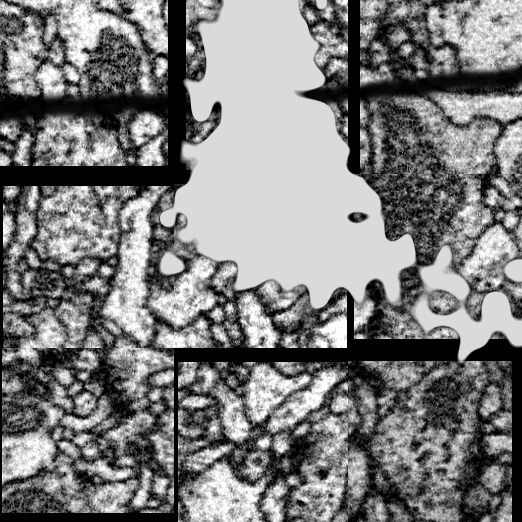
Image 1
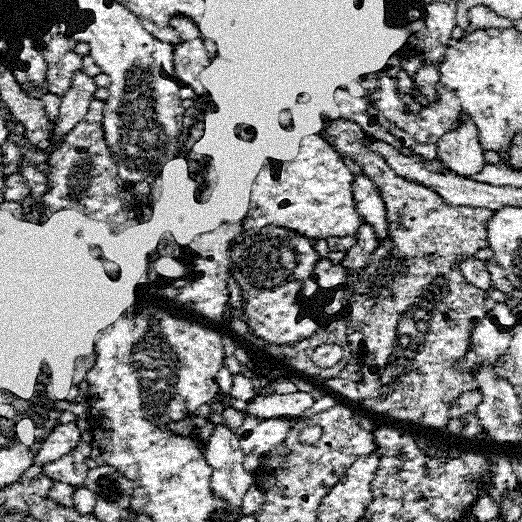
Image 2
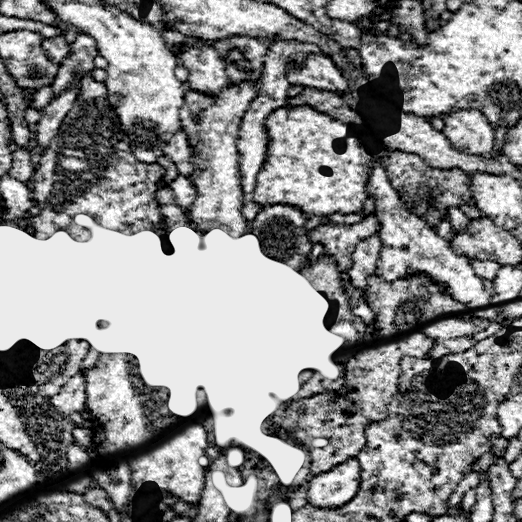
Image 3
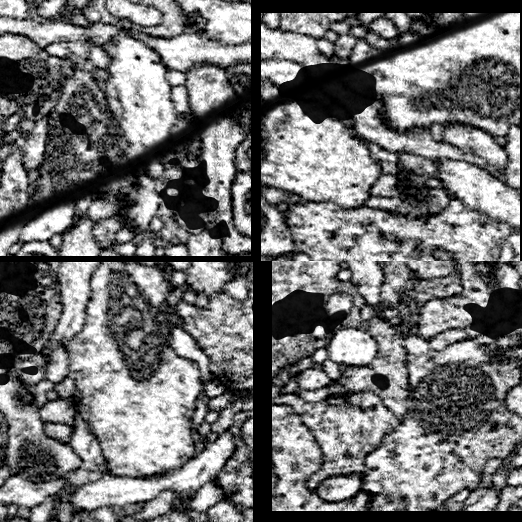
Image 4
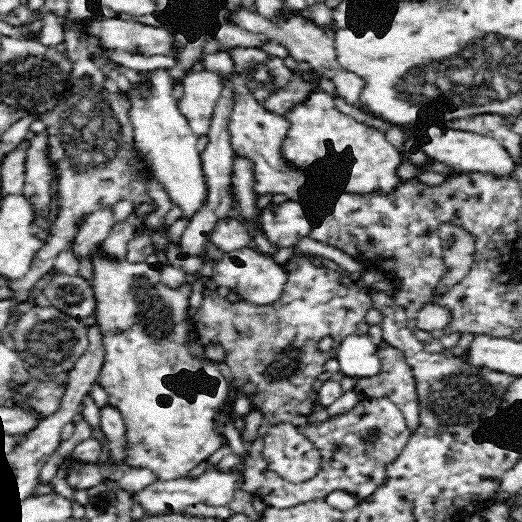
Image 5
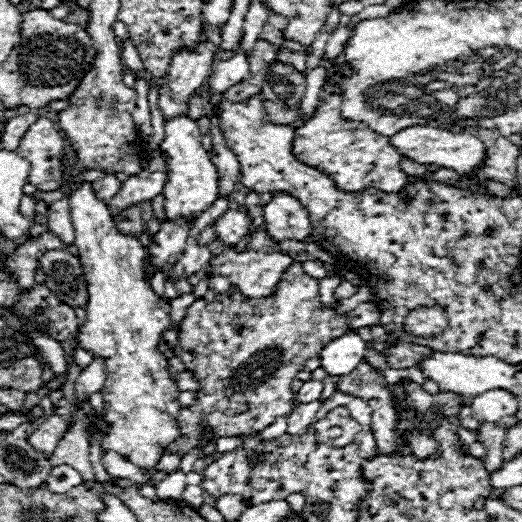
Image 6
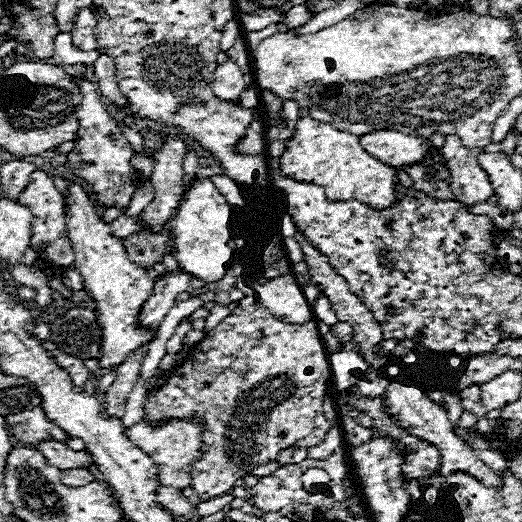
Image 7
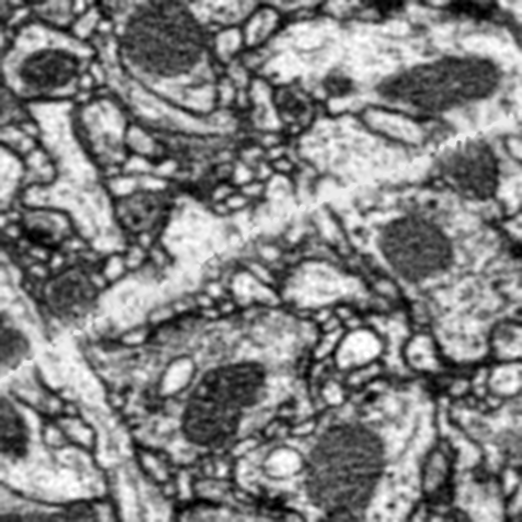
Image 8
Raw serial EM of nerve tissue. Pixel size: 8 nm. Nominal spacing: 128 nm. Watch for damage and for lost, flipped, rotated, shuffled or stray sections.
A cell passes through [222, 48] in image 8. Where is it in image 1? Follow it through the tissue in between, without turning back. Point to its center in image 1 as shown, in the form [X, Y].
[146, 124]

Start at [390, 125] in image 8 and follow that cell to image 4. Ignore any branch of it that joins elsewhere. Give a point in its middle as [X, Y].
[474, 185]

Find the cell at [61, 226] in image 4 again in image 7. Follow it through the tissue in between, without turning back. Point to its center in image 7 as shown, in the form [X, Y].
[124, 226]

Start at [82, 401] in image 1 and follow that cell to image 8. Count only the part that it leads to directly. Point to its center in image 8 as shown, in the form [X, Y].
[53, 435]

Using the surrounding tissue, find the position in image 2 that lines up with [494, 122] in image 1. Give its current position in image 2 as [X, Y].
[496, 212]

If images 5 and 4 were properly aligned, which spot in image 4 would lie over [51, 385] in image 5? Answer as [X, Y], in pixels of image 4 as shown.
[20, 362]

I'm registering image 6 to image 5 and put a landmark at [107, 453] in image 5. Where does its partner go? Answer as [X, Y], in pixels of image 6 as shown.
[78, 432]

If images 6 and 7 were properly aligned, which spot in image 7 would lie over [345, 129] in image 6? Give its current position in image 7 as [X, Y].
[322, 139]

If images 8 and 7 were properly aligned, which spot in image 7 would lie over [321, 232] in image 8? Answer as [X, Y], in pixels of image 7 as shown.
[306, 255]

